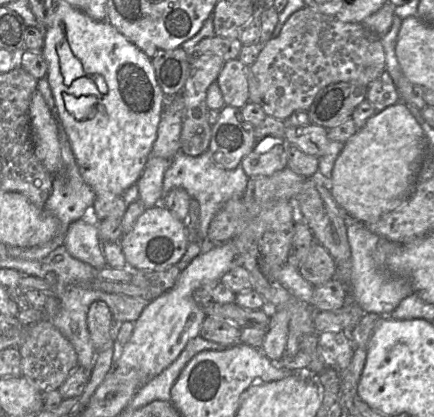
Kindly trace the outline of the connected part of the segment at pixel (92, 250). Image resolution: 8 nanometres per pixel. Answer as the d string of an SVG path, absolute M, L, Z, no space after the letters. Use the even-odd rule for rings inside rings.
M83 219L72 222L67 229L64 246L73 257L96 269L102 269L107 265L98 225Z

